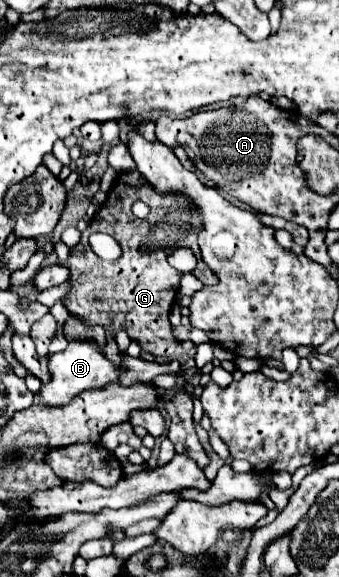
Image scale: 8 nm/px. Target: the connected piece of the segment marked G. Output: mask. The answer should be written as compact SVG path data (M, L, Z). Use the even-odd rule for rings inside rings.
M129 171L119 177L117 185L109 191L107 201L101 205L101 209L95 213L89 227L83 231L81 243L71 249L69 259L63 263L71 271L69 275L71 289L65 295L63 303L65 303L65 309L71 315L79 317L87 327L99 325L105 331L109 331L111 337L115 337L115 333L125 329L129 339L137 341L145 353L169 359L173 357L177 349L175 337L173 335L169 337L169 331L171 331L169 311L175 303L181 273L167 263L169 253L165 251L165 247L161 245L149 247L149 243L155 243L155 227L165 227L171 223L175 225L187 223L189 229L199 227L197 223L199 213L191 207L191 203L187 203L187 199L179 199L179 197L165 199L167 201L165 205L163 205L163 199L159 199L155 201L155 209L153 209L153 193L155 191L151 189L151 185L145 183L137 171ZM135 201L143 201L151 207L151 213L147 219L143 221L135 219L135 215L131 213L131 207ZM95 231L111 235L121 245L123 253L115 263L105 263L91 251L87 239L89 239L89 233L95 233Z

